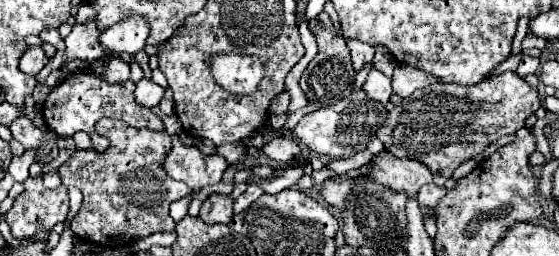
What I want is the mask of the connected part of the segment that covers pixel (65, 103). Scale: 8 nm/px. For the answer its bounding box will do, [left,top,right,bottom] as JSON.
[44,73,162,151]

